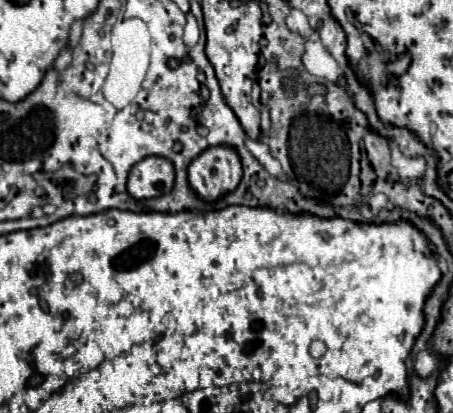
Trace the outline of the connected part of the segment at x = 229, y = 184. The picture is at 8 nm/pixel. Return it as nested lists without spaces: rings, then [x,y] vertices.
[[[210,146],[188,166],[188,182],[204,200],[232,192],[242,180],[242,162],[232,146]]]

